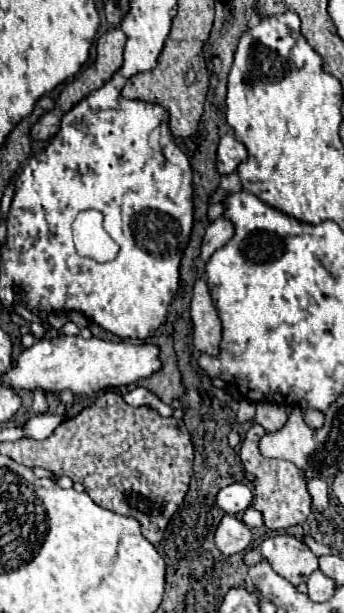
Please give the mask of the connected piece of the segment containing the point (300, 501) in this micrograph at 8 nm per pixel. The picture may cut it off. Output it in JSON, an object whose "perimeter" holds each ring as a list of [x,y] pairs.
{"perimeter":[[[254,425],[244,441],[242,441],[242,449],[240,449],[240,459],[244,469],[254,475],[254,501],[252,507],[258,509],[264,515],[264,525],[268,529],[280,531],[280,529],[288,529],[292,525],[304,523],[308,519],[308,515],[312,513],[312,499],[308,493],[308,481],[306,477],[300,473],[300,469],[296,469],[296,465],[292,465],[290,461],[280,461],[280,459],[266,459],[260,455],[260,439],[264,437],[264,429],[260,429],[260,425]]]}

